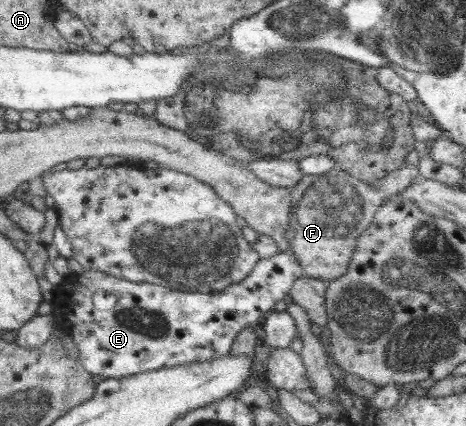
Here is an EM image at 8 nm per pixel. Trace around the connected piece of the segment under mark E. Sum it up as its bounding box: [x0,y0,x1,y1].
[53,251,306,378]

